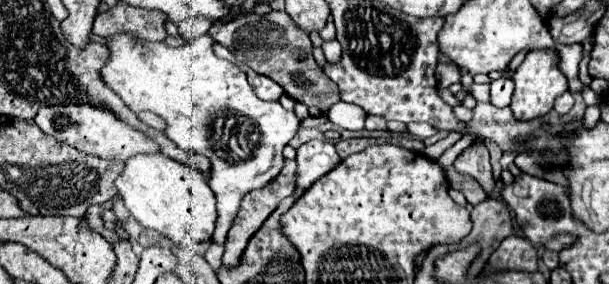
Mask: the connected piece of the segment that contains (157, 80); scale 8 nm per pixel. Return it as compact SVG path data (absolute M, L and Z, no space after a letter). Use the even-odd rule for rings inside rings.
M114 35L110 39L112 59L102 71L102 81L116 91L132 111L152 111L166 121L166 137L174 141L186 153L206 155L212 163L210 189L218 199L218 225L214 231L214 243L224 243L240 201L246 193L266 187L274 181L284 167L284 147L298 133L300 119L294 111L284 109L278 101L262 101L246 81L244 71L224 59L218 59L212 51L214 39L202 35L194 43L182 47L168 47L164 43L140 43L130 35ZM238 115L248 117L256 131L258 141L248 155L236 155L234 151L222 151L210 141L212 127L218 117Z

